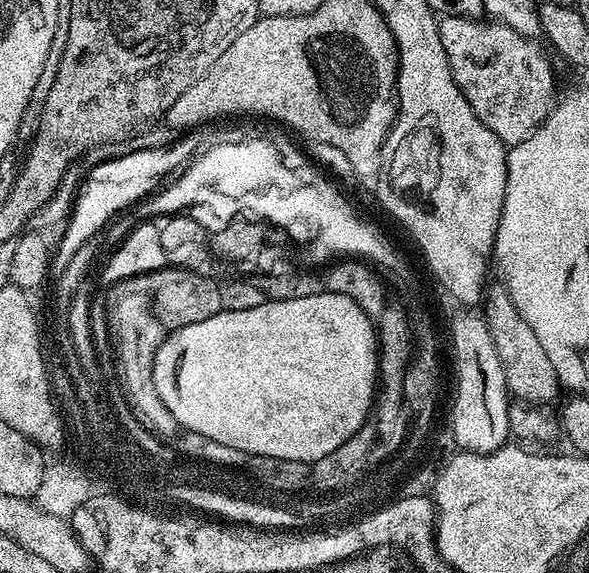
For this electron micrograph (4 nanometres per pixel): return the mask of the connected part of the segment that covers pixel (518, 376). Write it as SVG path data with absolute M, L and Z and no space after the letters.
M490 283L486 287L483 297L483 315L487 330L491 334L491 342L495 342L495 350L499 350L499 362L503 362L505 384L518 401L549 406L549 403L561 391L563 392L562 385L557 379L555 366L551 366L551 358L547 358L547 350L543 350L539 338L535 338L535 330L531 330L531 326L527 326L527 322L519 314L504 283L496 283Z

